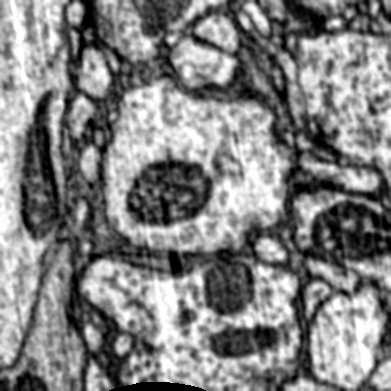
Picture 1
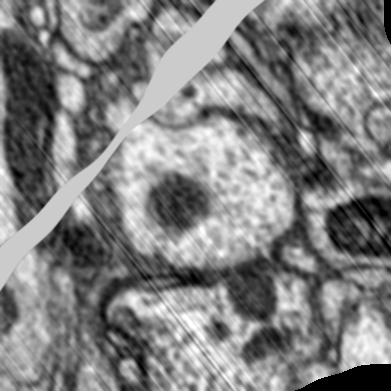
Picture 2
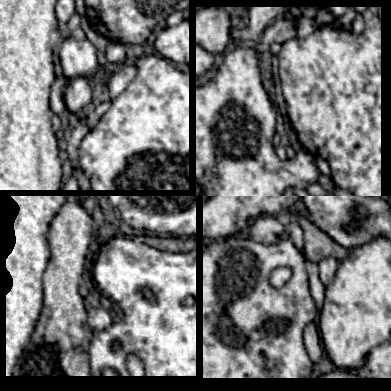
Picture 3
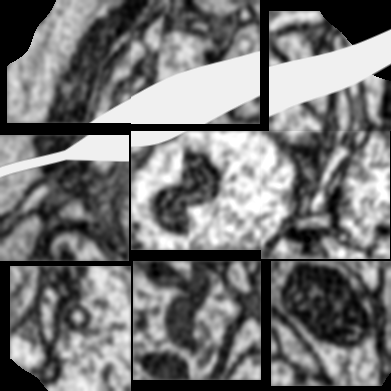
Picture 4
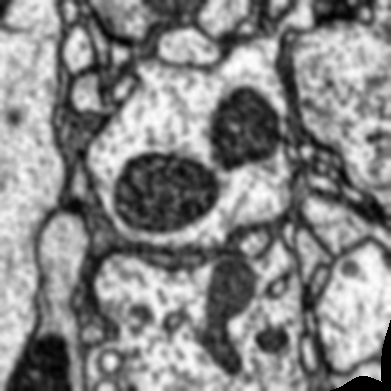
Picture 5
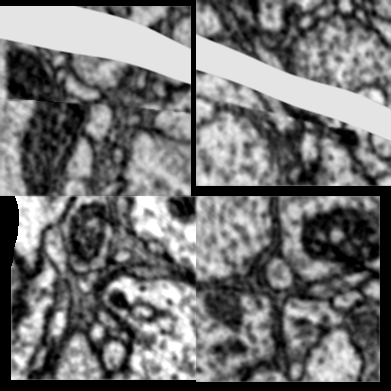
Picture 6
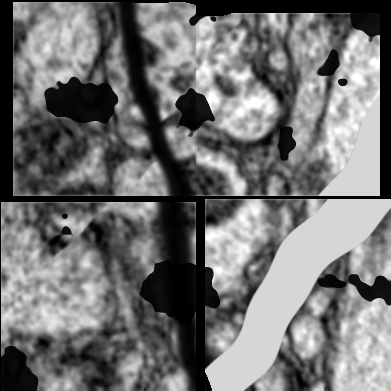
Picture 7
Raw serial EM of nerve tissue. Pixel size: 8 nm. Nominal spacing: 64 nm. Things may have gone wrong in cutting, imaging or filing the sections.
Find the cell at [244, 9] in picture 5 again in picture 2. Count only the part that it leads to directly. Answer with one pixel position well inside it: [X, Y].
[173, 25]

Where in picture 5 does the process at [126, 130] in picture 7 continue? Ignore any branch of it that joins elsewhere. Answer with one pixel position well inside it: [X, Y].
[252, 244]

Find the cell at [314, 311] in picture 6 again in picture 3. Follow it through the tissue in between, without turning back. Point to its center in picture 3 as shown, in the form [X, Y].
[328, 266]

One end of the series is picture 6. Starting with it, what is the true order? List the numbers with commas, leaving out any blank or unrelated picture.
6, 2, 4, 1, 7, 3, 5

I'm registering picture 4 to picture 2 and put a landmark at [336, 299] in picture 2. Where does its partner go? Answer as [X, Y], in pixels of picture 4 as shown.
[245, 342]

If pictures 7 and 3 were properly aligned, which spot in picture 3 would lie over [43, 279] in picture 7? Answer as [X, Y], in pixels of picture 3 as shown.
[339, 95]

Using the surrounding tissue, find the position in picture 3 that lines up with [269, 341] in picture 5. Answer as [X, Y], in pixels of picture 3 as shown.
[276, 327]

